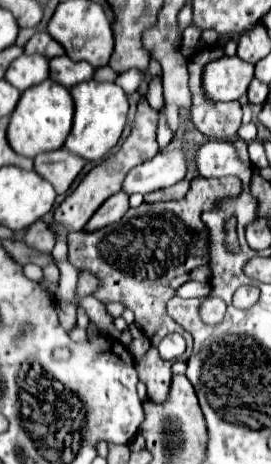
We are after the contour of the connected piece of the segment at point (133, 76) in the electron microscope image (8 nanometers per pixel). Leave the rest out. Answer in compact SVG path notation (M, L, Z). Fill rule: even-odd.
M131 68L131 70L119 74L117 84L119 84L127 94L133 94L133 92L139 92L139 90L141 90L141 86L145 84L145 80L147 80L147 70Z

